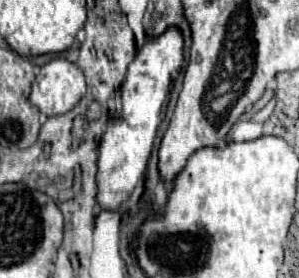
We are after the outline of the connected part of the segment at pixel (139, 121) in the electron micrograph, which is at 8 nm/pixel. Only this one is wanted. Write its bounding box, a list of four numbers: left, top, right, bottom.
[97,29,183,211]

